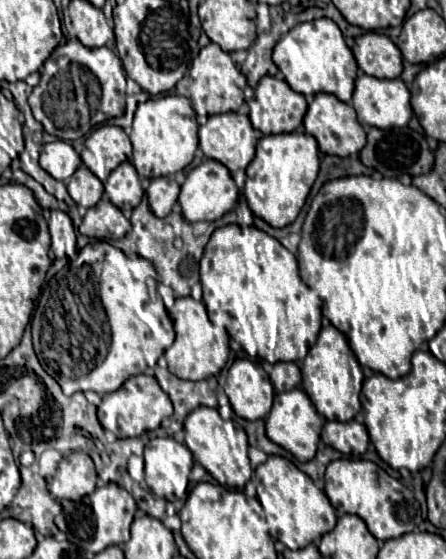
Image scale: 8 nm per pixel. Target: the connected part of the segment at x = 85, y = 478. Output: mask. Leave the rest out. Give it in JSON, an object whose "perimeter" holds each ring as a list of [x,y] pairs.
{"perimeter":[[[72,452],[64,456],[58,464],[58,472],[52,478],[48,490],[56,500],[80,500],[92,494],[96,488],[94,462],[84,452]]]}

